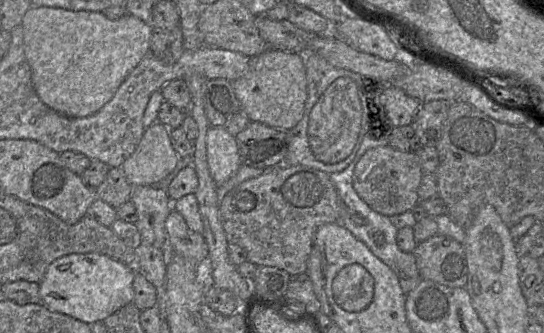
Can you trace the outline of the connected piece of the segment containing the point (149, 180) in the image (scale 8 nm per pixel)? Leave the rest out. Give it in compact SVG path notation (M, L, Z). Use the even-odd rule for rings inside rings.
M156 121L145 132L121 168L132 186L156 185L176 167L179 156L172 147L170 130Z

